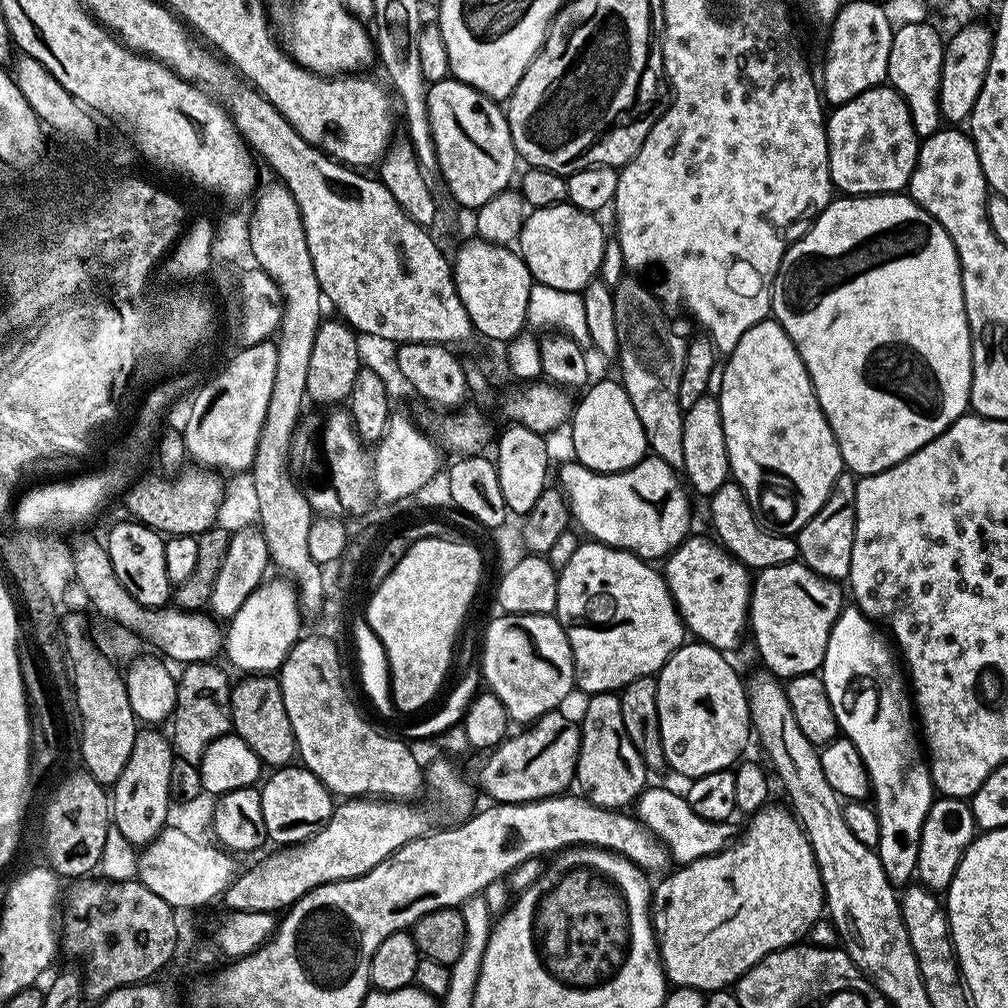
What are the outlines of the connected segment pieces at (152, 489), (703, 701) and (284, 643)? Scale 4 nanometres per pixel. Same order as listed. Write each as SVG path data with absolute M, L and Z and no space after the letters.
M188 466L173 480L148 479L141 479L126 492L128 508L132 511L129 513L140 523L155 528L161 534L194 537L199 537L200 533L217 523L226 485L221 473L203 466Z
M685 642L676 649L676 653L672 655L667 662L660 667L656 676L656 685L658 686L658 698L656 699L656 713L658 714L658 726L660 727L660 741L664 743L664 762L670 769L673 768L680 776L688 776L687 778L697 778L702 775L714 774L715 772L723 772L731 769L745 755L744 747L748 744L748 736L753 735L752 727L752 711L748 709L748 693L746 691L745 681L740 681L738 673L732 669L732 664L727 660L725 653L718 648L711 648L708 644L699 642Z
M269 579L242 602L242 610L234 614L232 619L227 621L226 635L224 637L223 651L228 652L228 660L240 671L240 674L276 674L280 667L284 665L284 660L288 656L288 651L295 646L297 640L301 639L300 620L302 613L300 610L300 597L296 594L296 585L287 579Z

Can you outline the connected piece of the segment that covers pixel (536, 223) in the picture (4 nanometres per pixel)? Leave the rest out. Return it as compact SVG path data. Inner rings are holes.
M567 202L531 209L524 217L518 251L523 256L533 281L546 286L554 286L554 290L583 293L586 285L599 277L602 254L606 250L606 233L604 233L603 226L596 220L599 219L593 213L583 212Z

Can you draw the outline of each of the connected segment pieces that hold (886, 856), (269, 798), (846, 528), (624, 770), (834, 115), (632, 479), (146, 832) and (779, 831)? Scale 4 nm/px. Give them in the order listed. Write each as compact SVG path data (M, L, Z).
M843 608L834 630L830 630L826 658L818 675L826 686L837 729L843 739L854 742L868 771L870 800L880 827L880 841L875 849L880 854L882 870L886 870L886 878L893 886L904 886L916 874L922 826L934 789L905 673L889 637L876 628L879 627L861 608Z
M303 766L278 768L271 775L268 781L263 781L260 788L262 819L266 822L269 841L276 846L291 846L301 844L318 834L321 826L332 816L333 793L313 772Z
M847 470L841 472L826 502L801 526L795 537L798 556L802 563L828 580L844 582L848 579L856 529L856 481L857 477L853 473Z
M594 692L587 697L588 705L584 708L584 721L579 721L580 752L577 755L575 783L579 786L579 795L599 808L627 809L635 805L636 799L649 783L650 770L638 754L630 734L626 734L626 722L622 722L622 702L614 692Z
M891 86L867 88L850 102L833 107L826 127L828 169L833 185L841 193L882 196L900 194L907 189L916 165L920 140L910 122L906 102Z
M648 454L637 465L616 473L592 472L580 463L570 462L560 468L558 487L568 501L568 511L575 527L585 537L609 544L611 548L633 552L642 560L656 562L656 559L667 557L690 535L689 493L677 469L657 456Z
M152 726L137 731L134 750L130 750L130 762L126 762L126 770L122 770L122 774L110 788L111 823L135 846L150 843L169 823L168 806L170 807L172 799L170 778L174 753L171 739L158 731L160 730Z
M765 806L751 817L748 829L744 832L744 837L737 839L728 845L718 854L710 854L706 858L698 858L694 862L677 867L669 871L663 877L660 885L653 887L650 892L650 915L652 917L652 933L656 935L656 948L660 951L660 964L664 967L664 975L669 985L677 988L697 988L699 992L705 994L719 992L735 985L739 976L746 976L757 962L764 960L766 954L770 954L779 948L789 948L791 944L803 941L817 922L822 919L826 912L824 902L824 887L820 877L820 867L816 865L816 859L812 853L812 848L808 844L808 835L801 828L799 820L787 807L772 808Z

